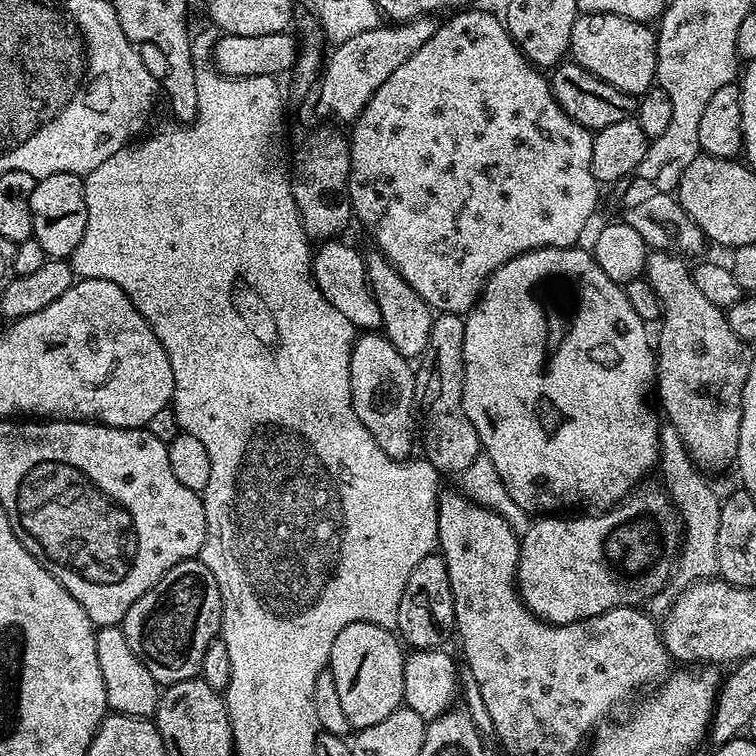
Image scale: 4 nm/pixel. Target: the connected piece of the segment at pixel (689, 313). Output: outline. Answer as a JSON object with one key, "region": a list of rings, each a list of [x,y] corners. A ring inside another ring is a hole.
{"region":[[[653,251],[648,257],[648,267],[646,269],[646,279],[654,294],[660,299],[660,310],[662,313],[662,323],[660,328],[660,341],[657,339],[654,344],[656,353],[656,383],[655,391],[660,391],[660,404],[664,407],[667,423],[674,426],[674,430],[678,430],[678,434],[682,438],[682,442],[686,446],[686,450],[696,467],[704,474],[710,474],[715,468],[733,467],[736,455],[738,454],[738,442],[740,441],[740,427],[742,426],[742,394],[746,386],[746,378],[750,374],[750,366],[754,363],[754,356],[749,345],[742,338],[738,338],[738,334],[734,334],[734,330],[730,330],[730,324],[725,309],[714,306],[714,302],[710,302],[698,291],[698,286],[694,286],[692,271],[689,265],[684,265],[679,255],[670,252]]]}

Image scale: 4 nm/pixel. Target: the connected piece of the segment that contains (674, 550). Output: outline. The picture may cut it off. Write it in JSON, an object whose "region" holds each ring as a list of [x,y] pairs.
{"region":[[[640,486],[631,494],[624,497],[619,504],[612,505],[607,510],[597,511],[596,516],[560,516],[561,514],[544,514],[541,520],[533,519],[529,530],[520,536],[520,557],[516,563],[516,591],[520,593],[520,599],[539,620],[545,620],[548,624],[573,624],[579,620],[589,620],[612,608],[626,608],[640,606],[657,596],[666,586],[666,582],[672,577],[672,570],[676,566],[676,558],[682,543],[682,525],[680,513],[676,505],[672,503],[672,497],[663,487],[644,488]]]}

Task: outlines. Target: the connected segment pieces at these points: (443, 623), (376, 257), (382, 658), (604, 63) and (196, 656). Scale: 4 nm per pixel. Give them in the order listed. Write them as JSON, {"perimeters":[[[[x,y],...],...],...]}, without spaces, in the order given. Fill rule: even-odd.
{"perimeters":[[[[439,554],[424,557],[410,574],[406,590],[402,590],[402,602],[398,602],[395,631],[409,649],[436,650],[447,645],[444,643],[448,639],[453,639],[455,630],[454,598],[444,557]]],[[[371,250],[363,253],[365,268],[367,270],[368,284],[371,286],[382,313],[382,332],[391,342],[391,345],[398,350],[398,354],[409,360],[423,356],[426,346],[429,344],[430,326],[432,325],[434,314],[429,305],[410,286],[388,259],[380,251]]],[[[354,622],[346,626],[338,638],[334,638],[328,662],[334,674],[334,686],[338,686],[342,710],[346,710],[346,718],[350,718],[353,729],[374,726],[374,722],[390,718],[390,714],[404,704],[402,678],[405,655],[395,631],[370,622]]],[[[586,12],[577,15],[570,34],[571,59],[581,64],[590,74],[610,82],[610,86],[639,97],[653,87],[656,79],[656,32],[650,29],[648,24],[640,24],[636,20],[622,18],[618,14]]],[[[197,558],[178,562],[178,566],[171,568],[150,591],[142,594],[142,598],[138,598],[138,602],[134,602],[134,606],[130,606],[124,615],[122,627],[126,642],[130,642],[134,654],[142,658],[146,670],[154,674],[157,684],[167,686],[191,680],[199,673],[206,650],[221,635],[220,623],[223,617],[222,590],[218,590],[216,575],[204,565],[203,560]]]]}

